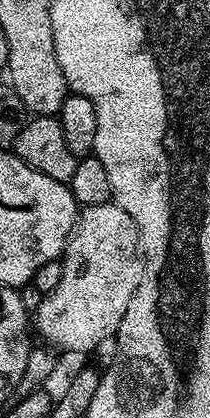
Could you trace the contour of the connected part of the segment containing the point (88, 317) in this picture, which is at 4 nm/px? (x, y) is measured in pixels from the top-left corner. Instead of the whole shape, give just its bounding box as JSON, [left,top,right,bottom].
[35,201,143,354]

